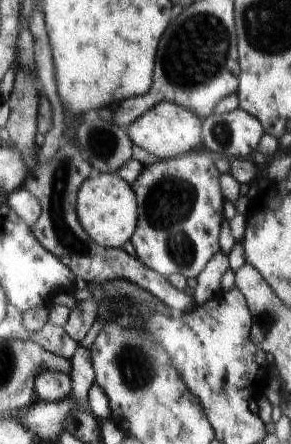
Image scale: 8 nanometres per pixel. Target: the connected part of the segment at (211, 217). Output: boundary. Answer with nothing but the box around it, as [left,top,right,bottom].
[131,151,224,279]

